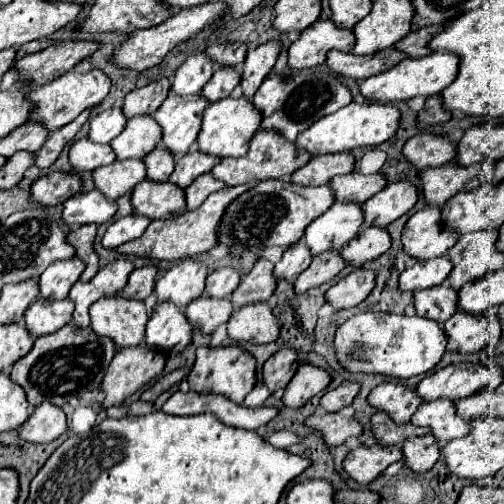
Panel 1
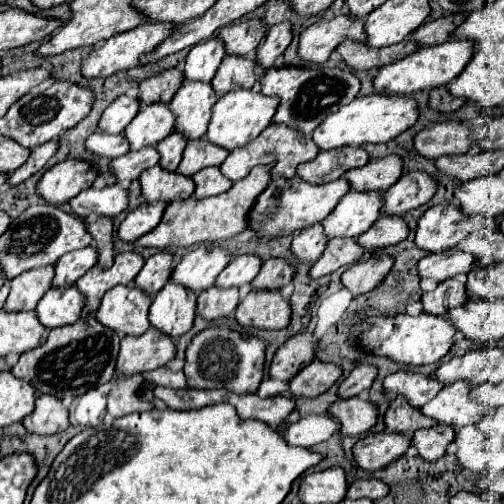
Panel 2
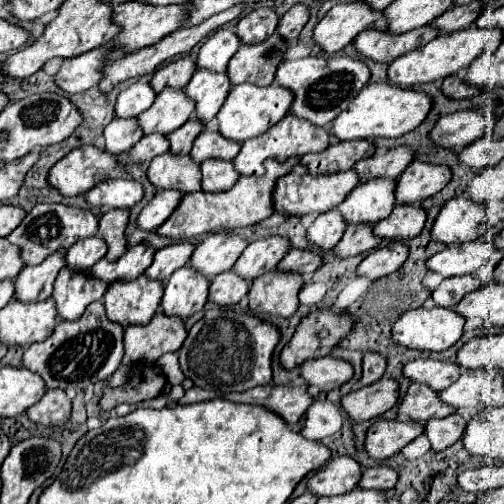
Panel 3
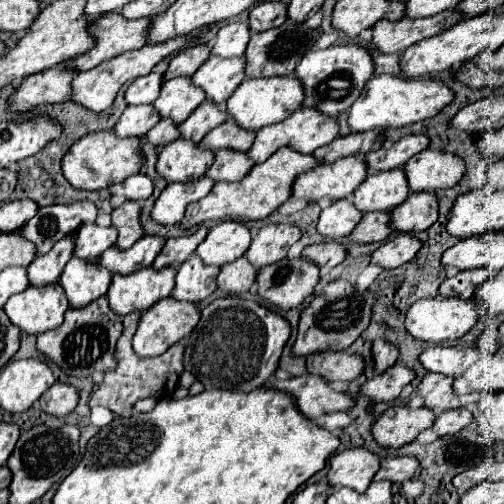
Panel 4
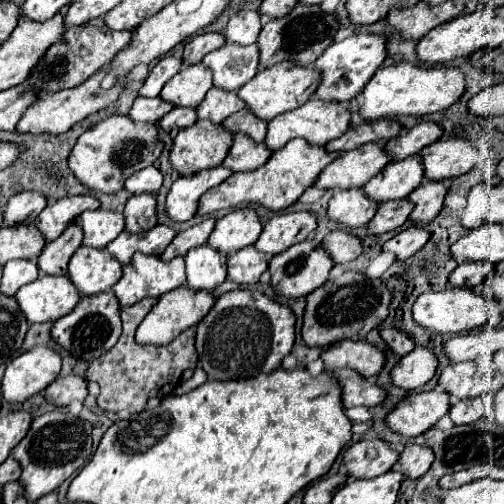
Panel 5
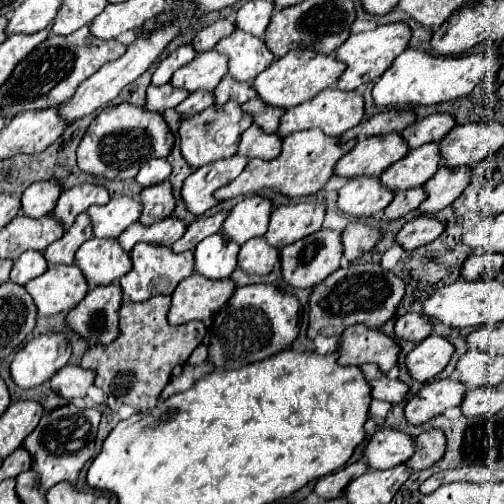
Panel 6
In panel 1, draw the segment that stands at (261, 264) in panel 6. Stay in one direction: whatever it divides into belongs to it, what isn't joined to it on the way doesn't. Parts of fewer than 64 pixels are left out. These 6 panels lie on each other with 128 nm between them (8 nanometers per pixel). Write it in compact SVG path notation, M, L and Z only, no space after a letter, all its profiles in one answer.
M200 296L186 306L184 314L186 314L188 322L192 324L192 328L198 328L202 332L202 336L208 336L220 324L228 322L228 318L232 314L232 304L230 304L230 298L216 300L216 298Z

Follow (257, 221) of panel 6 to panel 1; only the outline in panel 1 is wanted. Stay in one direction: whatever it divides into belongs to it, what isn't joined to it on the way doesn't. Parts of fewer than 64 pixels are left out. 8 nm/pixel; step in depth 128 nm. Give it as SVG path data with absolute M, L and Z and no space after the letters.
M194 260L178 262L156 280L154 286L156 304L172 302L178 308L188 306L188 302L196 300L202 294L206 276L208 276L208 268L204 264Z

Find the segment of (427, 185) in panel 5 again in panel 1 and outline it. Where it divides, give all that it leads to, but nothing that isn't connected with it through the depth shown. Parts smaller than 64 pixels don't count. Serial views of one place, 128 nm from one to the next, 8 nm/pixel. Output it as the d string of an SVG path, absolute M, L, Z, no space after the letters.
M362 228L342 250L342 260L352 268L362 268L390 248L390 236L384 228Z

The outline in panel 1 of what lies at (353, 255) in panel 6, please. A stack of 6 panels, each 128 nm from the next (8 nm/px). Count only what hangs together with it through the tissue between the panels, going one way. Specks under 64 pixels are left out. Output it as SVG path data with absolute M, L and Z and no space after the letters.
M260 258L254 264L254 268L242 278L242 284L230 294L234 308L254 304L254 302L266 302L272 296L272 292L276 288L272 268L274 268L274 264L264 258Z

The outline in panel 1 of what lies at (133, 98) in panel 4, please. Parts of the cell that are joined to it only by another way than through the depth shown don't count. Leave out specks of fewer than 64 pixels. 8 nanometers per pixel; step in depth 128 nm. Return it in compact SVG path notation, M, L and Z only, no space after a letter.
M110 108L98 114L96 118L90 120L90 132L88 140L96 144L108 144L112 138L116 138L126 126L126 118L120 108Z

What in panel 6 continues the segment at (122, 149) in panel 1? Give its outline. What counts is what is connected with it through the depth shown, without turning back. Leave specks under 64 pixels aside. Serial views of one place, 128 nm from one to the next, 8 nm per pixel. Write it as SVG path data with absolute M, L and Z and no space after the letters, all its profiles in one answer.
M208 50L204 54L198 54L190 64L180 68L170 84L176 88L184 88L186 92L198 92L198 90L214 90L216 84L222 80L222 76L228 72L226 58L214 50Z

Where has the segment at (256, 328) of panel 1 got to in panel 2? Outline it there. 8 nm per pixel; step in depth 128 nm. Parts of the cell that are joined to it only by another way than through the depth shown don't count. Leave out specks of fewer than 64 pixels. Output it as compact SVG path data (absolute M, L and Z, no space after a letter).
M280 290L272 292L250 292L236 308L236 322L242 328L260 328L260 330L282 330L290 322L290 304L280 296Z

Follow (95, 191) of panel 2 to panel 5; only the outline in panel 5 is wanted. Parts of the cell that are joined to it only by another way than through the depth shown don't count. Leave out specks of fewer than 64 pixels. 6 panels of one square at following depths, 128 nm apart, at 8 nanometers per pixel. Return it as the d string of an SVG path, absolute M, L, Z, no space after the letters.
M148 166L144 170L134 172L124 184L124 188L130 194L144 194L144 192L146 194L156 194L160 190L160 186L162 186L162 174L156 166Z

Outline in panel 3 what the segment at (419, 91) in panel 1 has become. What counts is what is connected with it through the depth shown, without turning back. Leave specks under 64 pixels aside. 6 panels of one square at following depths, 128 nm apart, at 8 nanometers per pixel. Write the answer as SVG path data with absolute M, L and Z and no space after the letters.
M470 26L466 30L458 30L452 34L438 34L432 42L424 44L418 50L412 50L400 58L396 58L390 66L388 66L388 82L396 84L400 88L412 88L416 84L426 84L426 82L436 82L436 80L444 80L446 76L454 76L460 70L468 68L472 64L472 60L482 52L482 48L490 42L500 44L502 34L498 28L478 28L478 26Z

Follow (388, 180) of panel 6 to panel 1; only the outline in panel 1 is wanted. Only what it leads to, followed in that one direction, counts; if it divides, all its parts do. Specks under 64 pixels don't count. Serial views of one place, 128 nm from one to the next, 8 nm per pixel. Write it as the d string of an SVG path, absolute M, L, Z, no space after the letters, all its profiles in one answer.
M334 202L320 218L316 218L304 234L308 250L316 256L328 250L342 250L360 230L360 204Z

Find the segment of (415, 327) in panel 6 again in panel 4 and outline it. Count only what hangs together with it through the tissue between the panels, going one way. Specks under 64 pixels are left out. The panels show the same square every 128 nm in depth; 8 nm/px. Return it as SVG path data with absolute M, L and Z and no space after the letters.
M376 340L372 344L372 360L374 360L374 372L376 376L380 372L386 372L392 364L396 364L396 358L398 358L398 348L392 346L390 342L386 340Z

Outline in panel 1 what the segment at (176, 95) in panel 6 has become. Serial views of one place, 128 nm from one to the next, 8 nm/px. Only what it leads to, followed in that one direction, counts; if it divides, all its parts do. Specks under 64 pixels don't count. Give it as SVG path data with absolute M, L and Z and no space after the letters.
M78 140L70 148L70 166L74 170L96 170L116 160L110 144L94 144L90 140Z

